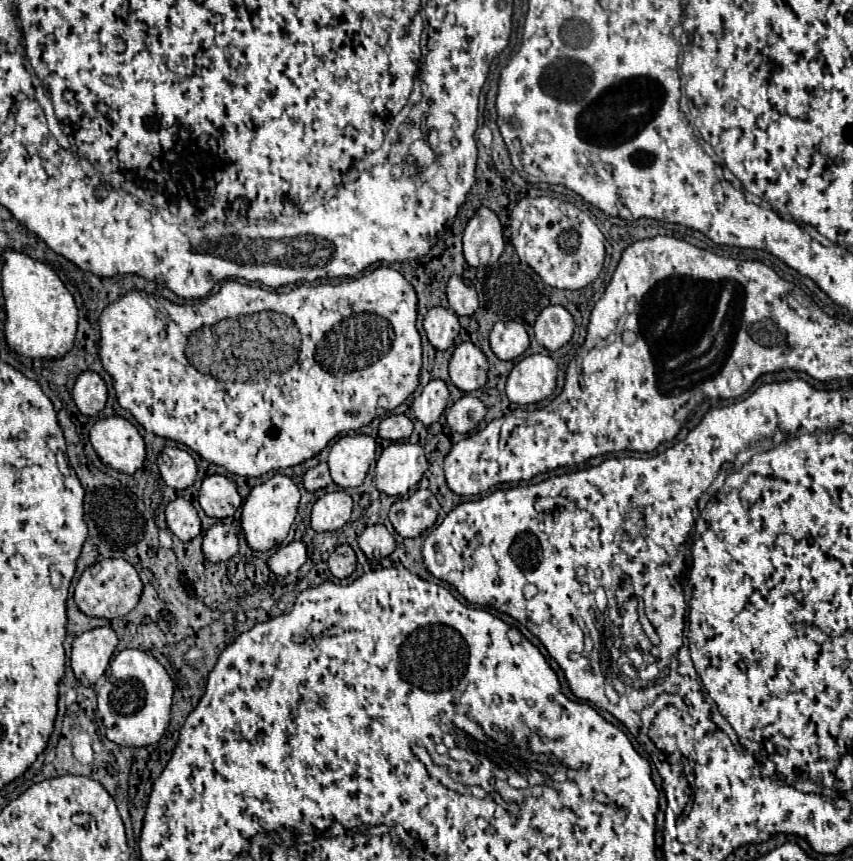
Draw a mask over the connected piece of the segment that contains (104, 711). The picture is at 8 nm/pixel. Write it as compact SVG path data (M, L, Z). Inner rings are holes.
M122 649L110 663L98 691L98 715L104 721L106 737L124 747L144 747L156 743L168 729L174 683L166 669L140 649Z

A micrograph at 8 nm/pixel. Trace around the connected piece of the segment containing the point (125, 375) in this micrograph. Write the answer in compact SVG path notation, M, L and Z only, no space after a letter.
M378 267L368 275L356 277L340 285L300 285L294 287L290 293L270 293L258 285L226 281L216 295L210 295L206 301L196 305L174 305L162 297L148 295L144 291L132 291L102 311L100 335L102 365L114 379L118 403L128 409L146 431L184 443L192 451L202 455L206 461L222 465L230 473L244 477L260 477L276 469L298 465L320 453L338 433L350 429L356 431L362 425L368 425L374 417L390 413L416 391L422 367L422 342L416 329L416 293L414 287L396 269L390 267Z

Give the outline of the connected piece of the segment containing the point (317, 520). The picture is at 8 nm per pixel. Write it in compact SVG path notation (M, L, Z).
M334 491L320 497L312 507L312 529L314 531L336 531L352 513L352 497L346 491Z

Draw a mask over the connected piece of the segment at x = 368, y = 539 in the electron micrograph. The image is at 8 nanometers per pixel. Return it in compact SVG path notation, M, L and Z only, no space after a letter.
M380 523L366 527L366 529L362 531L358 543L360 543L360 549L364 551L364 555L366 555L368 559L384 559L384 557L388 557L388 555L394 551L394 547L396 547L394 537L392 537L390 531L388 531L384 525L380 525Z

